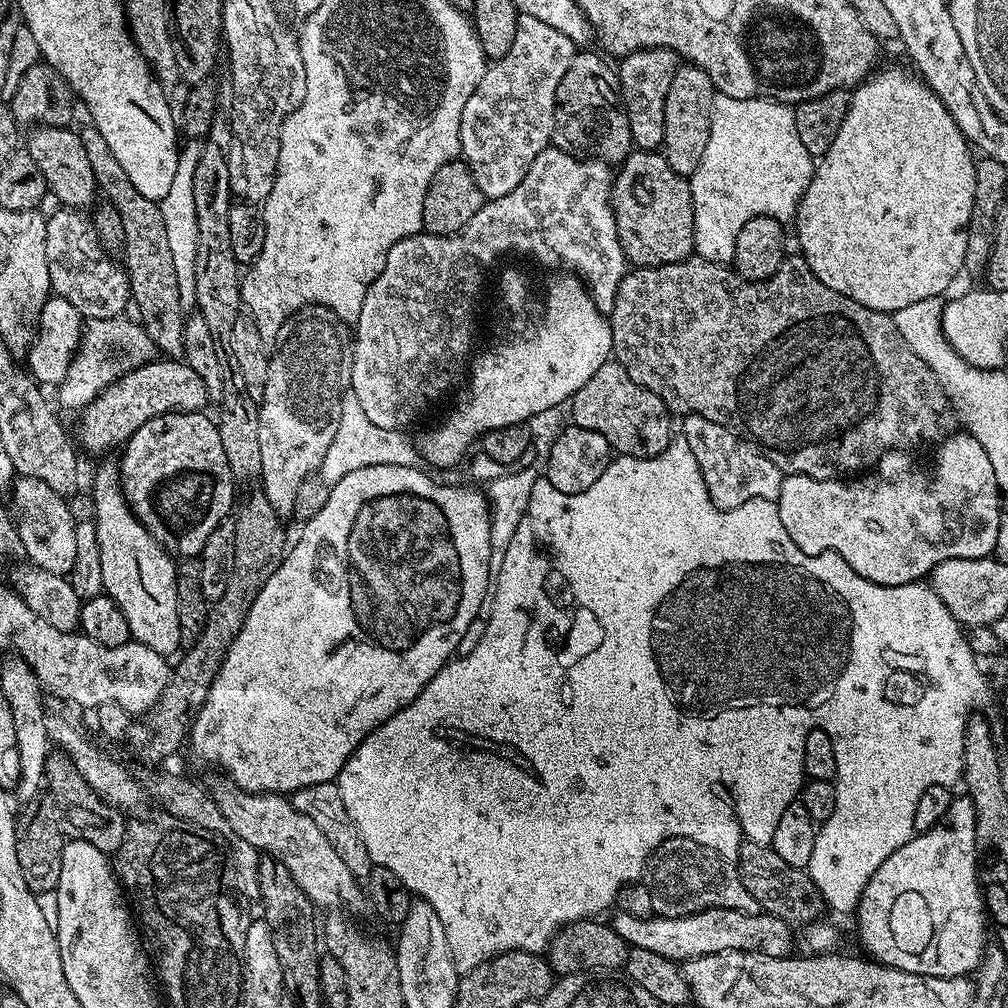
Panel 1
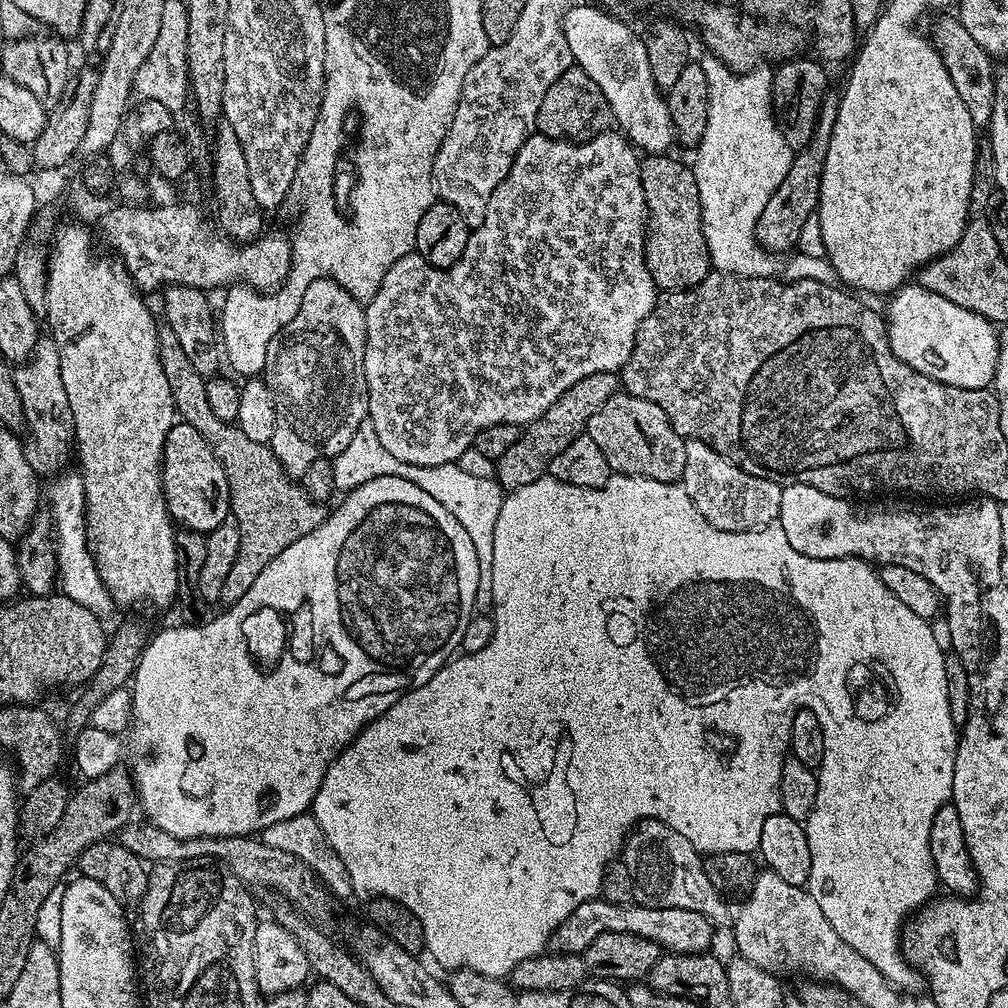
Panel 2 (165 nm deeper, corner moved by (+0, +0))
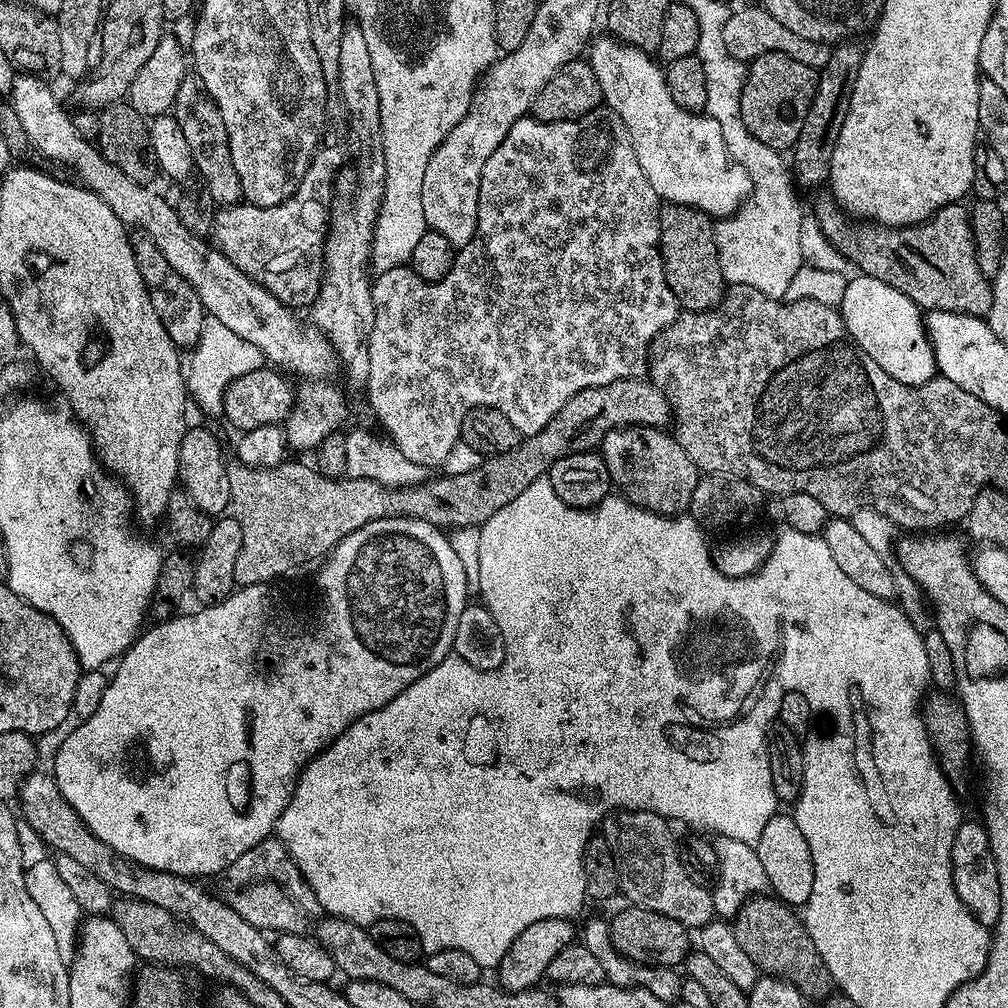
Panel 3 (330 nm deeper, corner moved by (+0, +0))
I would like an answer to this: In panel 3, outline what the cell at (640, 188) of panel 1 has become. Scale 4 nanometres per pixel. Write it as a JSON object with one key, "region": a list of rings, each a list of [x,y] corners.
{"region":[[[665,203],[660,210],[660,256],[664,260],[666,282],[670,290],[674,290],[676,303],[683,311],[705,312],[720,303],[726,291],[726,281],[716,253],[714,220],[707,212],[686,204]]]}

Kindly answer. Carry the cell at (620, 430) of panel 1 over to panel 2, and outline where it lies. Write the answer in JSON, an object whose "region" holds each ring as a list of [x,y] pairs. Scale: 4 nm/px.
{"region":[[[623,390],[611,396],[590,418],[586,435],[606,454],[613,473],[622,476],[654,478],[658,482],[675,484],[686,466],[686,446],[683,436],[670,426],[670,418],[662,406],[646,402],[646,398],[631,396]]]}

